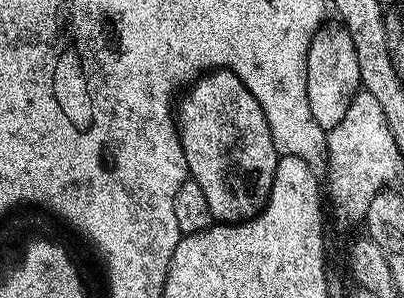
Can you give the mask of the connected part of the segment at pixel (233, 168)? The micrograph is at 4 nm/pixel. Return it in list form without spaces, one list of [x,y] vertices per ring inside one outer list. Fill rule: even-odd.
[[[215,69],[199,75],[176,103],[176,126],[182,138],[186,170],[189,178],[204,189],[208,209],[212,209],[212,217],[219,223],[243,223],[257,215],[270,192],[254,191],[254,171],[250,171],[250,127],[242,127],[242,90],[245,87],[236,73]]]

